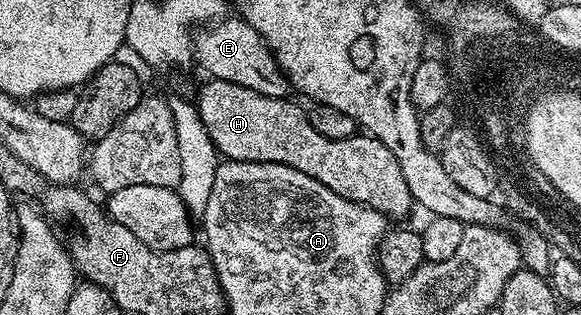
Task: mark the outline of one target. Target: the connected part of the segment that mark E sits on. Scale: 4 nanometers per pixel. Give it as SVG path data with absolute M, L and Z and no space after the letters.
M229 16L224 20L214 21L208 28L210 30L196 35L195 62L206 70L209 78L227 80L231 84L263 92L263 96L283 98L290 93L289 80L270 52L263 36L259 36L259 32L255 32L255 28L251 28L240 16Z

